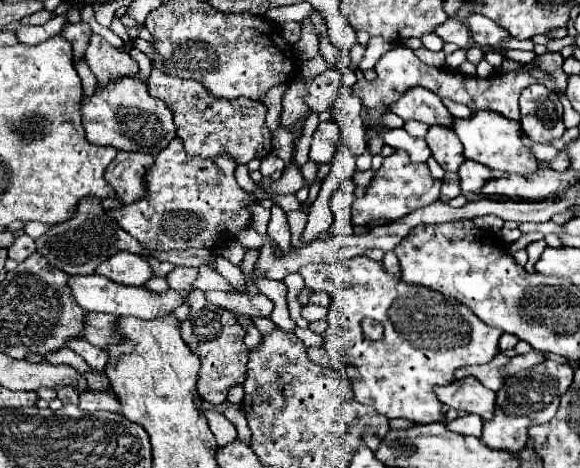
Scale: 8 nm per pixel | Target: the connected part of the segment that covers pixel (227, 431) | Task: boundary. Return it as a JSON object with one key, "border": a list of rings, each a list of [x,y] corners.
{"border":[[[206,409],[204,413],[206,413],[208,425],[216,437],[218,447],[226,447],[228,443],[232,443],[236,439],[236,427],[222,413],[218,413],[216,409]]]}

